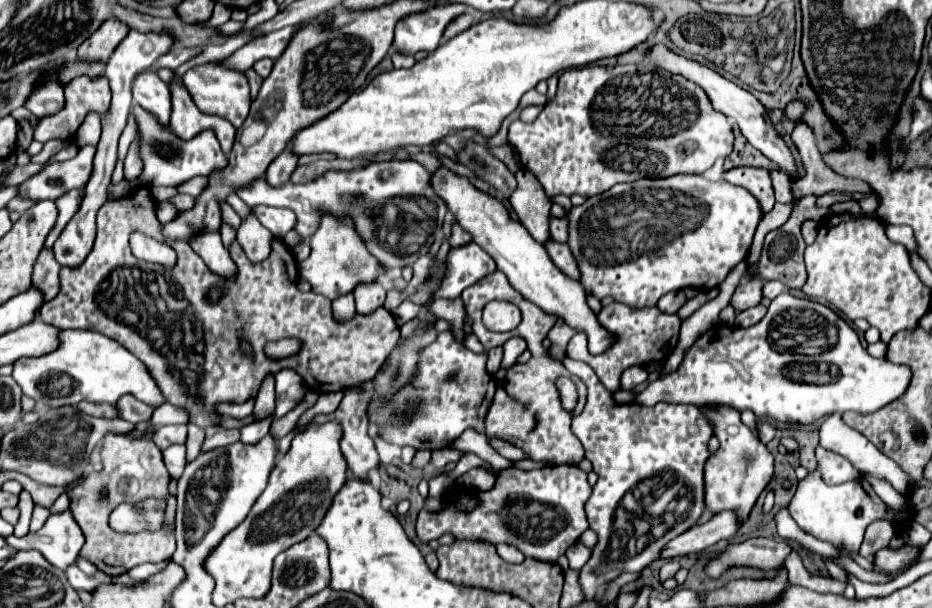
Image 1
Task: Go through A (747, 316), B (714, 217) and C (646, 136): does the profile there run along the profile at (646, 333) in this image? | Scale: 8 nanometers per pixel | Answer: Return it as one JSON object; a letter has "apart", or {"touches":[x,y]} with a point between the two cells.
{"A":"apart","B":{"touches":[634,307]},"C":"apart"}

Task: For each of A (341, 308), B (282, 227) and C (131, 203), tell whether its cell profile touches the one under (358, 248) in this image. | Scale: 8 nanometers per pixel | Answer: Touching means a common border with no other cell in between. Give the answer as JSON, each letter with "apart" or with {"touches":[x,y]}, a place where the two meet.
{"A":{"touches":[342,294]},"B":"apart","C":{"touches":[321,295]}}

